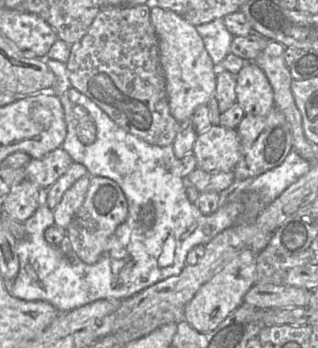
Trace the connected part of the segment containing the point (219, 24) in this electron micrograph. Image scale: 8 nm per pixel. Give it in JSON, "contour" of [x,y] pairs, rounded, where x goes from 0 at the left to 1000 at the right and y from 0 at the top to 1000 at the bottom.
{"contour":[[[686,52],[657,66],[613,75],[632,103],[642,135],[670,184],[692,198],[692,184],[723,152],[736,103],[714,86],[704,55]]]}

